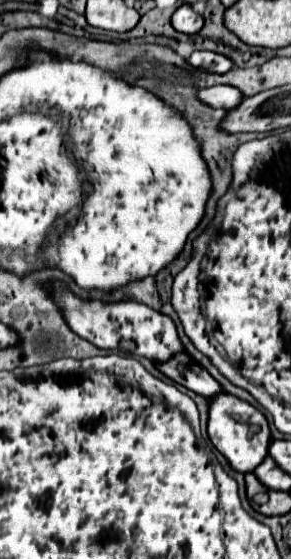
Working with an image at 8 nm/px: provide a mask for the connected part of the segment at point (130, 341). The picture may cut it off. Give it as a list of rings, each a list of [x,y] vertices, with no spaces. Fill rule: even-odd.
[[[55,283],[53,291],[57,293],[57,303],[59,303],[69,327],[77,335],[81,335],[83,339],[91,341],[93,345],[97,345],[101,349],[125,351],[131,355],[147,357],[153,363],[165,363],[173,355],[185,351],[185,347],[177,335],[175,323],[167,315],[161,315],[159,311],[153,311],[151,307],[145,307],[143,303],[123,301],[123,303],[103,303],[101,305],[101,301],[79,301],[61,283]]]

